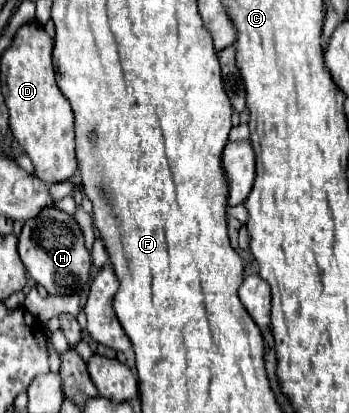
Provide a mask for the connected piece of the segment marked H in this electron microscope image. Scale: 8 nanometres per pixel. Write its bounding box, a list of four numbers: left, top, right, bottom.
[18,209,92,295]

